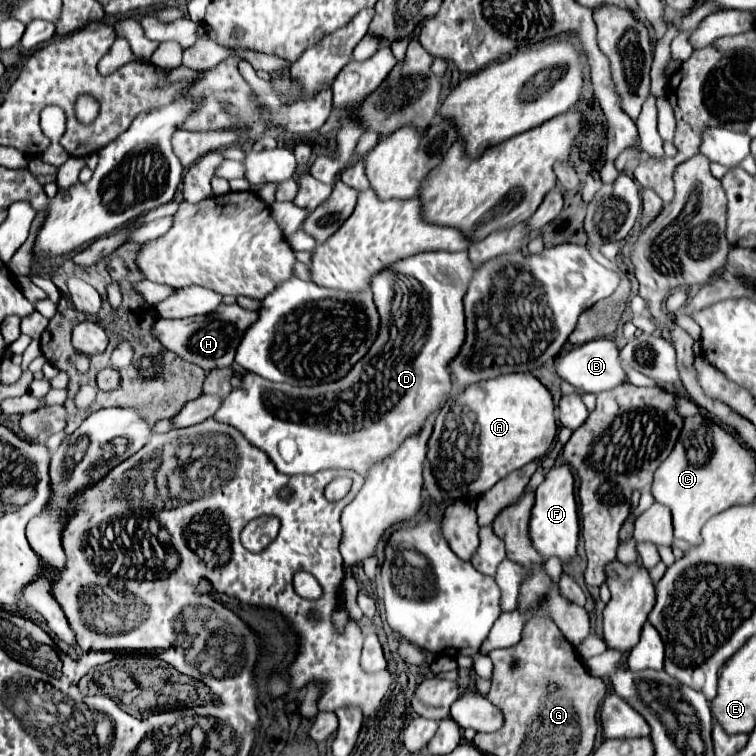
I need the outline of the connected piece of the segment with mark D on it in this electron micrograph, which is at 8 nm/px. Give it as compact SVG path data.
M464 250L422 252L392 264L376 274L370 284L380 314L380 330L366 358L356 362L350 374L338 382L322 386L292 386L246 372L242 376L242 388L232 390L222 400L214 418L240 430L254 446L262 448L286 476L314 474L324 468L346 468L366 476L374 462L382 462L382 458L388 458L398 450L408 436L418 434L426 418L440 412L446 396L452 392L454 378L450 374L450 362L458 356L458 350L462 350L462 338L466 338L462 300L470 278L472 264Z

